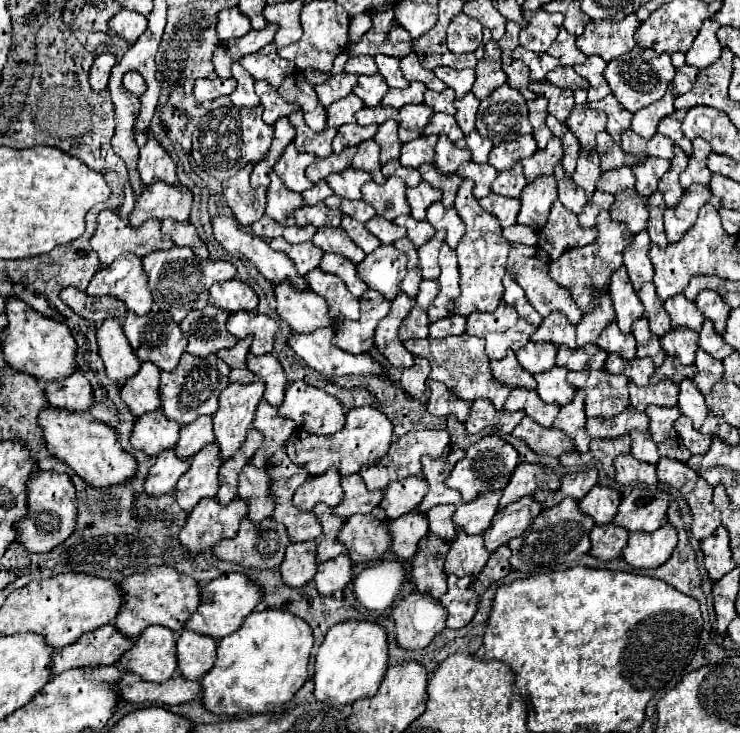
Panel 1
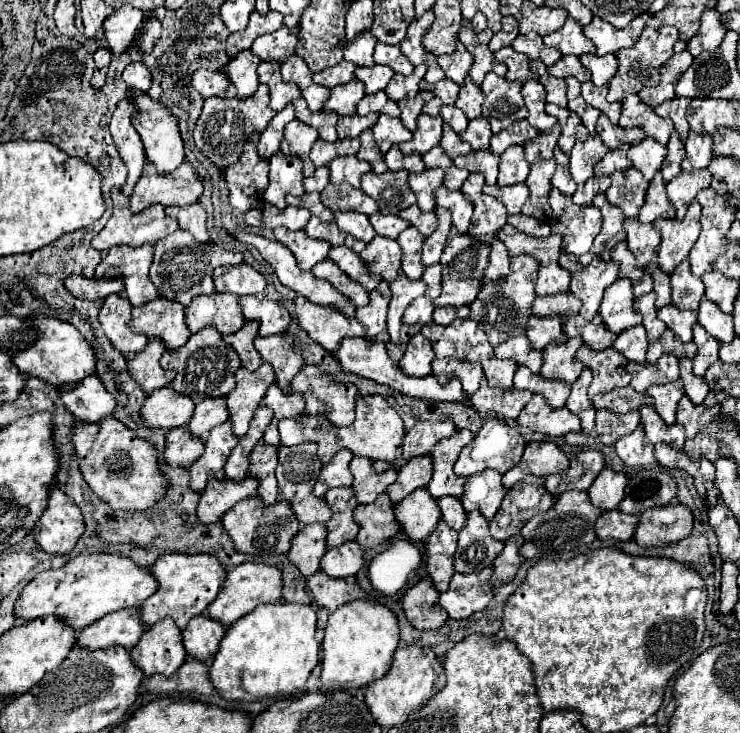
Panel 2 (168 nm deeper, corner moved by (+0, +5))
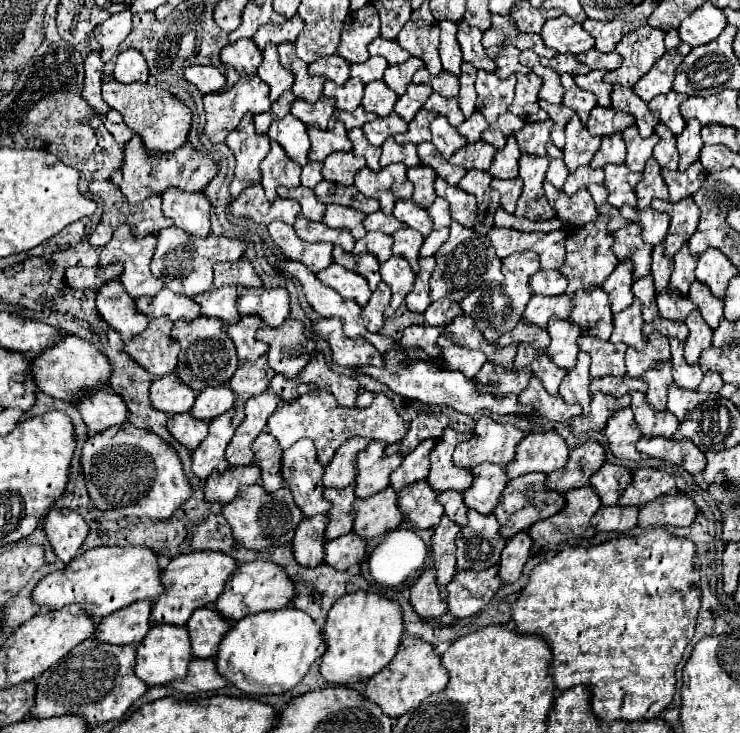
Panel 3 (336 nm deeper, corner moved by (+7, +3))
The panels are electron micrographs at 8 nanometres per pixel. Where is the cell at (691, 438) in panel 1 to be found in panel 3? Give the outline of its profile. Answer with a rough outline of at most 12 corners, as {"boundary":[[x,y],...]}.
{"boundary":[[669,386],[667,410],[683,420],[699,402],[717,394],[687,392]]}

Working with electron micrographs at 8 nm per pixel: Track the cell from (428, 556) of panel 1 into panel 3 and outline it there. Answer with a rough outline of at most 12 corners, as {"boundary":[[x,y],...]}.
{"boundary":[[447,516],[433,528],[431,558],[437,584],[455,576],[459,526]]}

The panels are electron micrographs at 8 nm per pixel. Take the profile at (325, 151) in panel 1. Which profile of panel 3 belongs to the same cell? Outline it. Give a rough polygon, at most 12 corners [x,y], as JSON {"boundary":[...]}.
{"boundary":[[295,100],[291,114],[307,126],[327,128],[335,102]]}

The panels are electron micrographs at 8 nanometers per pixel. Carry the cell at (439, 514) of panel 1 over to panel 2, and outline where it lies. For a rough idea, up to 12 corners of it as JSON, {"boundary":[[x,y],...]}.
{"boundary":[[438,498],[442,518],[462,530],[466,524],[466,510],[460,498]]}

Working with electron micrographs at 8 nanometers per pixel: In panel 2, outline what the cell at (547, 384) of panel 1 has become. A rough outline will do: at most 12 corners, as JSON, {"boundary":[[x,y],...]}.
{"boundary":[[582,338],[550,342],[540,374],[576,382],[584,364],[574,358]]}

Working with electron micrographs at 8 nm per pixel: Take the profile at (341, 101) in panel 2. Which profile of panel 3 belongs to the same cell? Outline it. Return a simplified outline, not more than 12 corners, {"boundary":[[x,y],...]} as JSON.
{"boundary":[[349,78],[343,86],[327,80],[323,96],[337,110],[353,112],[363,98],[365,84]]}

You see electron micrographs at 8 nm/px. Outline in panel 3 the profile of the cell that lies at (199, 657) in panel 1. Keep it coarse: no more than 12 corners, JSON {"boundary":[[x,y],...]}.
{"boundary":[[211,608],[191,614],[185,628],[197,658],[213,658],[229,622]]}

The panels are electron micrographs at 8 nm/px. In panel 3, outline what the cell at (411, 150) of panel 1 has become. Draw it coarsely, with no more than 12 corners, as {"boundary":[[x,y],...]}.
{"boundary":[[419,110],[409,122],[401,142],[421,144],[431,140],[429,124],[437,118],[431,110]]}

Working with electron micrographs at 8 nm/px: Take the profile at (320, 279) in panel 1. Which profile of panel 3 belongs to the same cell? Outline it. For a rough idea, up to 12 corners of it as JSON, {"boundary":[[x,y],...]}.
{"boundary":[[331,264],[315,274],[343,298],[365,306],[371,290],[357,272]]}

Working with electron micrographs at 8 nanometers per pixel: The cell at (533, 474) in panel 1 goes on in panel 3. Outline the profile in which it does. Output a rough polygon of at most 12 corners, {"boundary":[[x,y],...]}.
{"boundary":[[531,432],[507,478],[565,468],[567,442],[555,432]]}

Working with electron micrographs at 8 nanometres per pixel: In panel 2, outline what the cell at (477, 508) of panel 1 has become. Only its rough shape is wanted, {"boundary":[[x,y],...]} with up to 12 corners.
{"boundary":[[488,468],[466,480],[466,512],[488,520],[498,512],[506,490],[502,474]]}

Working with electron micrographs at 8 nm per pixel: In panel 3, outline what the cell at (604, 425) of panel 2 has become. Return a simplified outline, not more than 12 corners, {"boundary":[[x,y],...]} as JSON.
{"boundary":[[595,394],[587,418],[601,432],[613,412],[627,408],[631,396]]}

